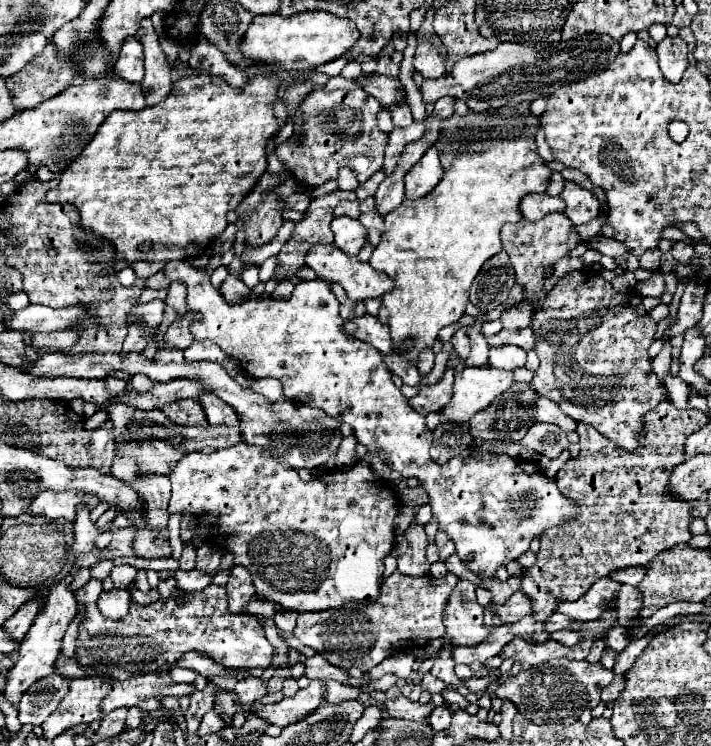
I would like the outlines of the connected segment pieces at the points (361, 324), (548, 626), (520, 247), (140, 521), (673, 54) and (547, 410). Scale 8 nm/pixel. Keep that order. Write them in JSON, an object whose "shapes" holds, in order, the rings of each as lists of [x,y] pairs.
{"shapes":[[[[365,314],[359,318],[351,318],[345,320],[343,324],[345,332],[353,338],[359,338],[367,344],[371,344],[373,348],[377,348],[381,354],[391,354],[393,352],[393,344],[389,342],[389,326],[381,324],[375,316]]],[[[553,614],[553,616],[549,616],[549,620],[545,622],[545,632],[553,634],[553,632],[557,632],[557,630],[563,630],[563,628],[567,628],[571,622],[573,622],[573,620],[569,620],[567,616]]],[[[549,214],[543,220],[539,220],[537,224],[529,224],[529,222],[515,222],[515,224],[505,224],[501,228],[501,242],[503,242],[503,250],[509,254],[511,258],[511,266],[515,268],[515,278],[517,284],[525,290],[523,302],[529,302],[533,306],[533,312],[537,312],[545,300],[545,282],[547,282],[547,268],[553,268],[557,260],[569,256],[569,252],[579,246],[583,240],[579,236],[579,232],[575,230],[575,226],[569,222],[569,218],[561,216],[561,214]]],[[[125,512],[131,518],[131,524],[137,526],[137,536],[135,536],[135,552],[141,558],[163,558],[163,556],[171,556],[171,546],[167,542],[167,538],[159,538],[155,532],[151,532],[145,524],[145,518],[135,516],[133,512]]],[[[665,36],[659,44],[657,44],[657,56],[659,56],[659,66],[661,66],[661,72],[667,80],[671,82],[679,82],[685,68],[689,66],[689,60],[687,60],[687,44],[685,40],[681,40],[679,36],[671,38],[671,36]]],[[[543,396],[537,398],[537,402],[535,402],[535,420],[553,422],[553,424],[561,426],[565,432],[575,430],[575,424],[577,424],[573,418],[565,416],[565,414],[557,408],[557,404],[553,404],[551,400],[547,400],[547,398],[543,398]]]]}

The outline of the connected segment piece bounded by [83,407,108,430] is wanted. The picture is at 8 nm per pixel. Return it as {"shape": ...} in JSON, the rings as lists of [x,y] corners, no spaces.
{"shape":[[[106,407],[96,411],[95,414],[92,415],[91,417],[86,418],[83,422],[84,428],[86,430],[97,429],[107,420],[108,420],[108,414],[107,414],[107,407]]]}

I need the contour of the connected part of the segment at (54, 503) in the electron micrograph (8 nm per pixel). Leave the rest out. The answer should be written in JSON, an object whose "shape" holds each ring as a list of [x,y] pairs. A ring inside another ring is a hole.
{"shape":[[[41,492],[29,506],[29,512],[31,516],[45,516],[51,520],[65,518],[73,522],[77,504],[89,504],[89,508],[95,508],[97,502],[95,496],[81,496],[81,492]]]}

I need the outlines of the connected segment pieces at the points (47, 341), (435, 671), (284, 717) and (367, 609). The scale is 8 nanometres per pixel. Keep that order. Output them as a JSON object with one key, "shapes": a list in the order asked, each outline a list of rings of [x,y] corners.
{"shapes":[[[[51,332],[51,334],[33,334],[33,346],[37,348],[71,348],[81,338],[81,332]]],[[[445,638],[445,646],[443,646],[443,650],[441,650],[439,660],[433,664],[431,674],[433,674],[435,678],[443,680],[449,688],[455,688],[455,686],[461,686],[463,680],[457,678],[457,674],[455,674],[455,670],[453,670],[453,668],[455,668],[455,662],[453,662],[453,658],[451,658],[449,646],[451,646],[451,642],[449,642],[449,638]]],[[[311,680],[311,684],[303,690],[299,690],[293,698],[283,698],[279,704],[271,704],[271,706],[263,706],[263,708],[251,706],[251,712],[269,720],[271,724],[277,724],[283,728],[283,726],[295,724],[297,720],[301,720],[309,712],[313,712],[323,702],[323,694],[325,694],[323,682]]],[[[393,572],[391,576],[383,578],[381,594],[375,602],[349,602],[341,608],[301,612],[297,616],[297,626],[291,634],[301,644],[315,648],[331,664],[337,664],[339,668],[347,670],[359,668],[367,672],[399,650],[425,646],[431,640],[445,636],[443,610],[457,582],[459,578],[451,572],[441,580],[433,576],[415,578]]]]}

